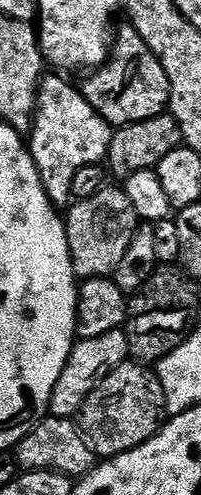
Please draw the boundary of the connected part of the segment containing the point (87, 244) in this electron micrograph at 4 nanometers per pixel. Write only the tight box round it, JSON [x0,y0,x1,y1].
[65,186,141,281]

